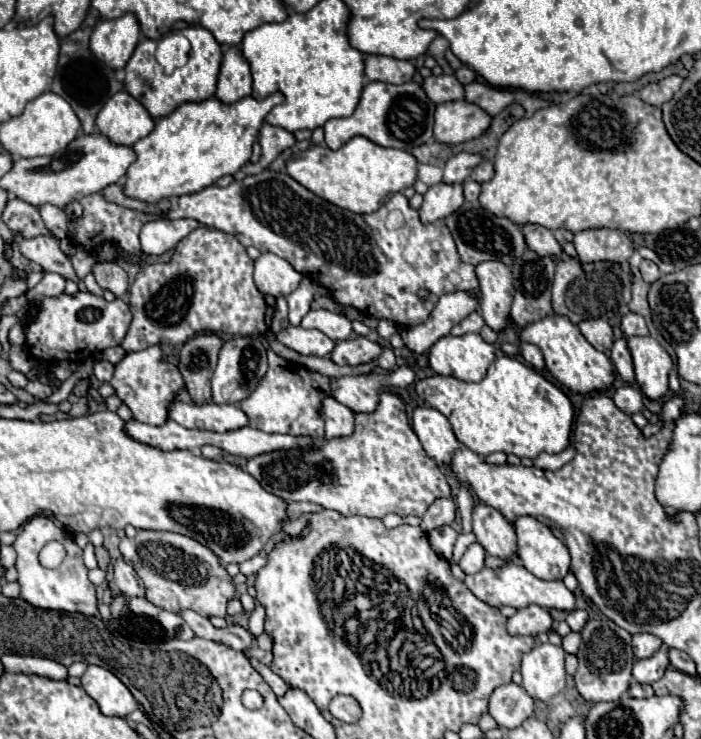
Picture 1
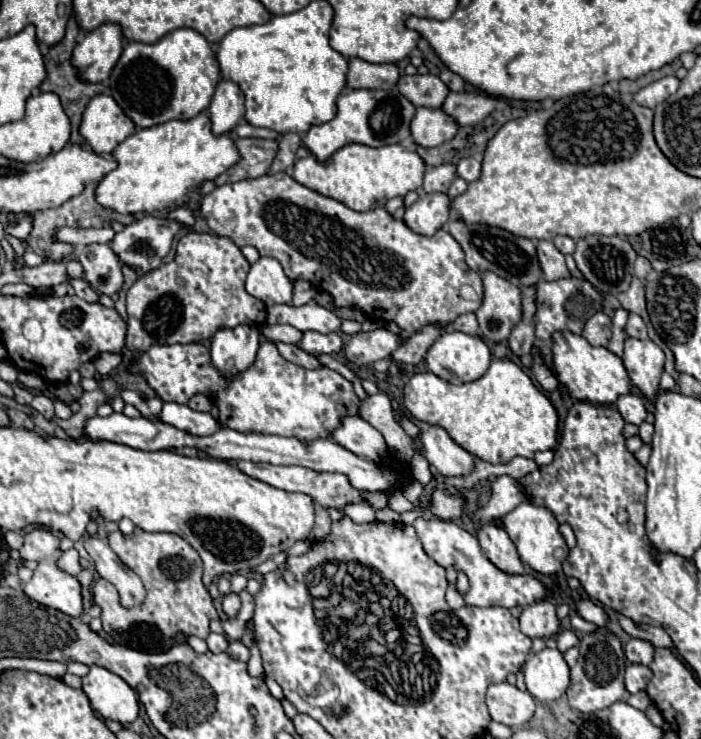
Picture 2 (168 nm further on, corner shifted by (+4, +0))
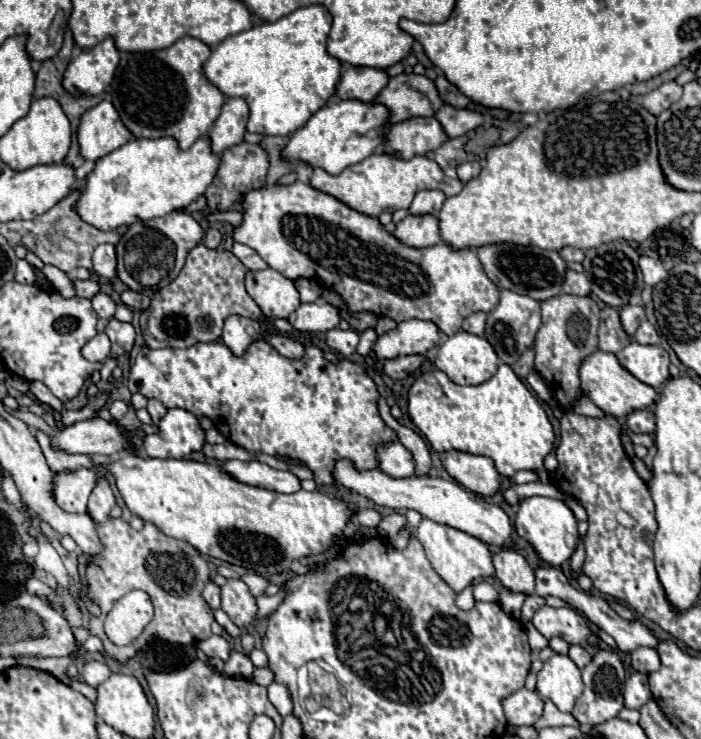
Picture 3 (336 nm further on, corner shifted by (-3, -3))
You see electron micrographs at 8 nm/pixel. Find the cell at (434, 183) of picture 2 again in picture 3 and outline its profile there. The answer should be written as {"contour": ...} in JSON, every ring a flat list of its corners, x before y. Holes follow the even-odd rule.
{"contour":[[421,190,415,194,409,212,411,214,439,214,443,202,445,202,445,194,441,190]]}

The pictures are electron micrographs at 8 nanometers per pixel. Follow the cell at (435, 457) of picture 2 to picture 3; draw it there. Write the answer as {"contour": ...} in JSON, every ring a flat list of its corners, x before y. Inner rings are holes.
{"contour":[[449,450,441,454,443,466,451,478,455,478,467,490,481,496,493,496,499,490,501,478,487,456,475,456,469,452]]}

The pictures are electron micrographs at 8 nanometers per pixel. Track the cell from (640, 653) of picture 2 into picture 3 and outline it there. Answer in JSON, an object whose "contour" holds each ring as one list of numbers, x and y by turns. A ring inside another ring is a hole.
{"contour":[[637,648,637,650,633,650,631,652,631,666,637,672,645,672,645,674,655,672,661,666,657,650,655,648]]}

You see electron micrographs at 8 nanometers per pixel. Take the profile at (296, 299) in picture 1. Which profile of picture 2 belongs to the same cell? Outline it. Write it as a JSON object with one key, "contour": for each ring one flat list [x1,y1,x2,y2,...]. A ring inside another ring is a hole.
{"contour":[[294,281,294,299,292,305,306,305,314,299,316,291,308,281]]}

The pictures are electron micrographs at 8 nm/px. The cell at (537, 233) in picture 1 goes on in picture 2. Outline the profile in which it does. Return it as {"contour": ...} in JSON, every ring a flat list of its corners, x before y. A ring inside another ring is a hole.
{"contour":[[538,241,536,249,546,281,558,281,562,277,570,277,570,271,564,263,564,255,554,247,552,241]]}

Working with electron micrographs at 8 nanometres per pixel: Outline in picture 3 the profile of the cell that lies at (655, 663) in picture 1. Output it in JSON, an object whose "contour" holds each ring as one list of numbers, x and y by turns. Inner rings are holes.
{"contour":[[633,672,627,682,625,682,625,706,639,710,641,704,651,700,651,690,649,690,649,680,647,674,643,672]]}

